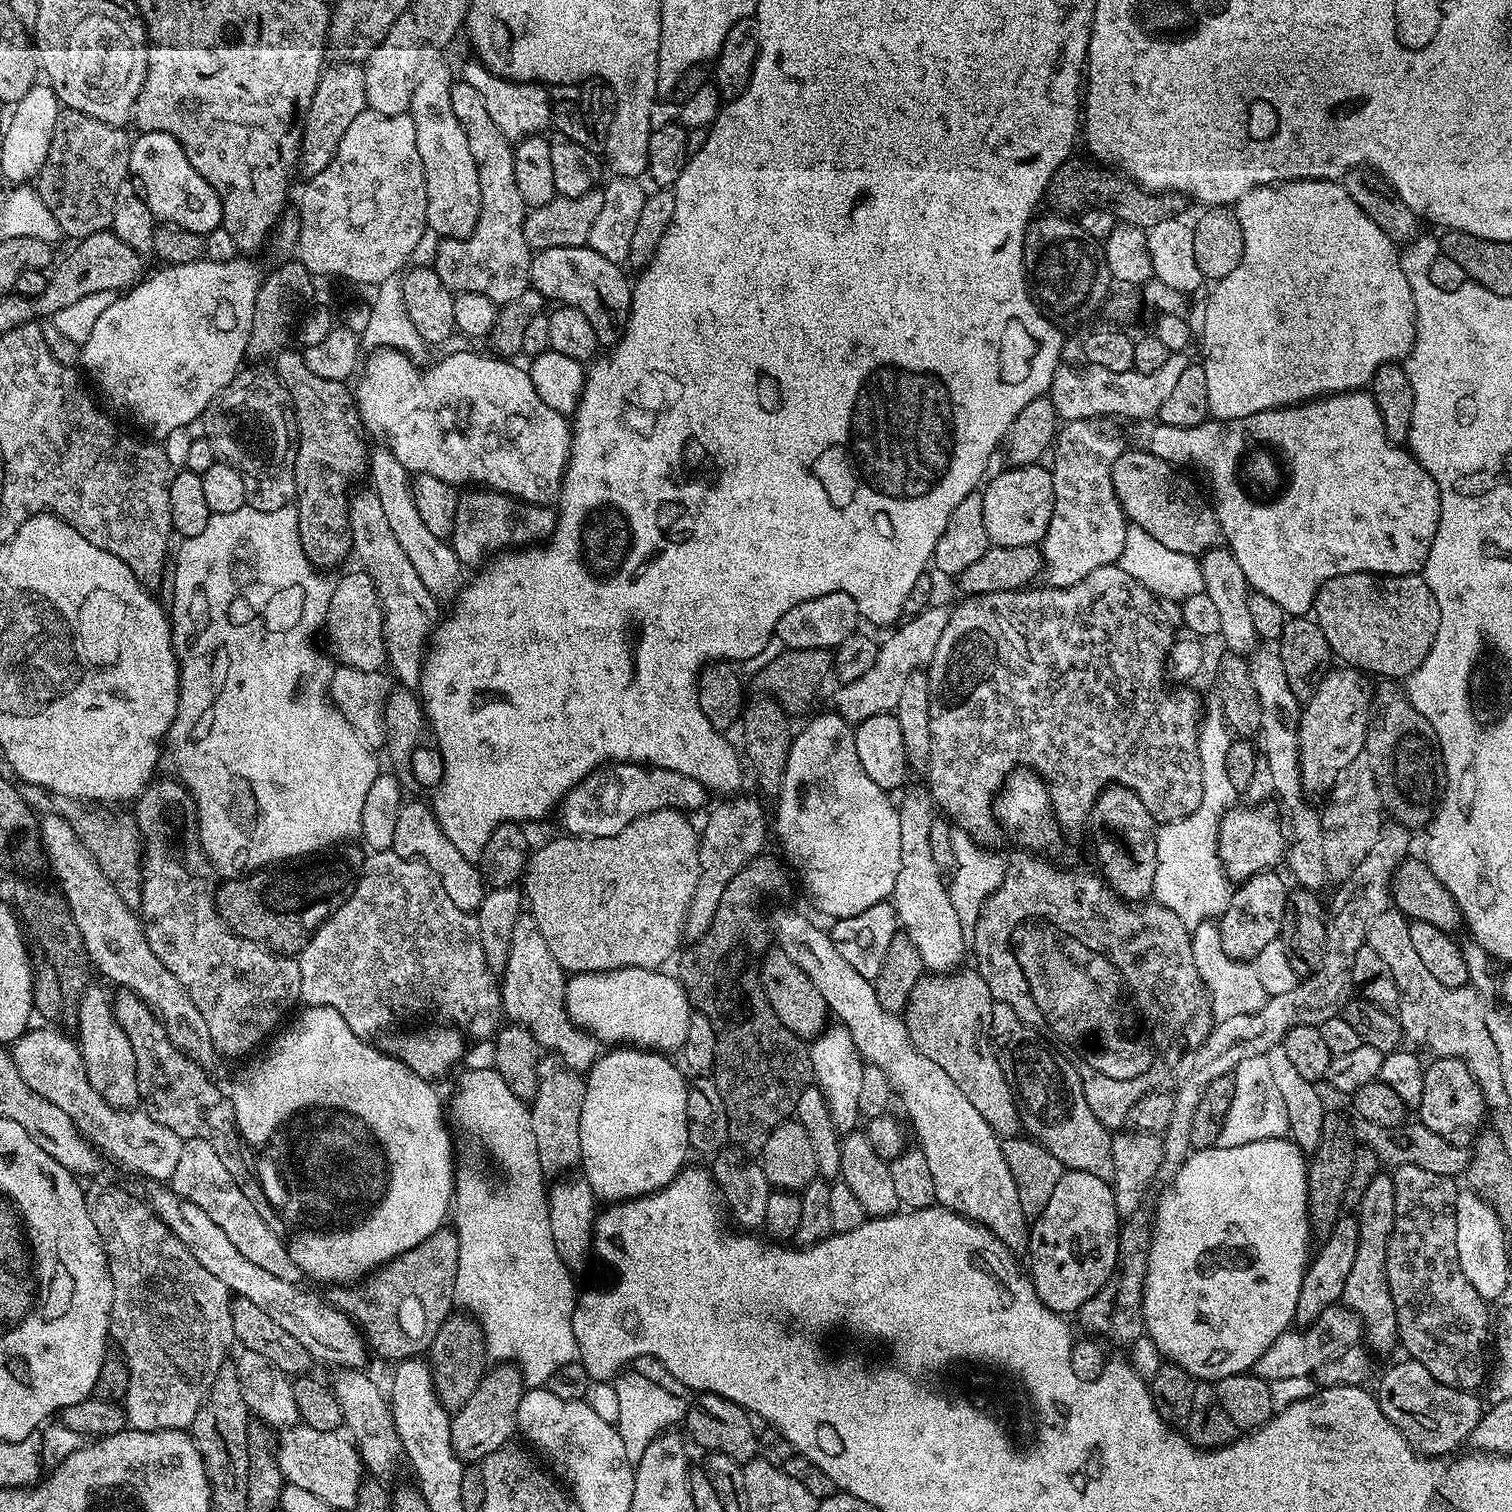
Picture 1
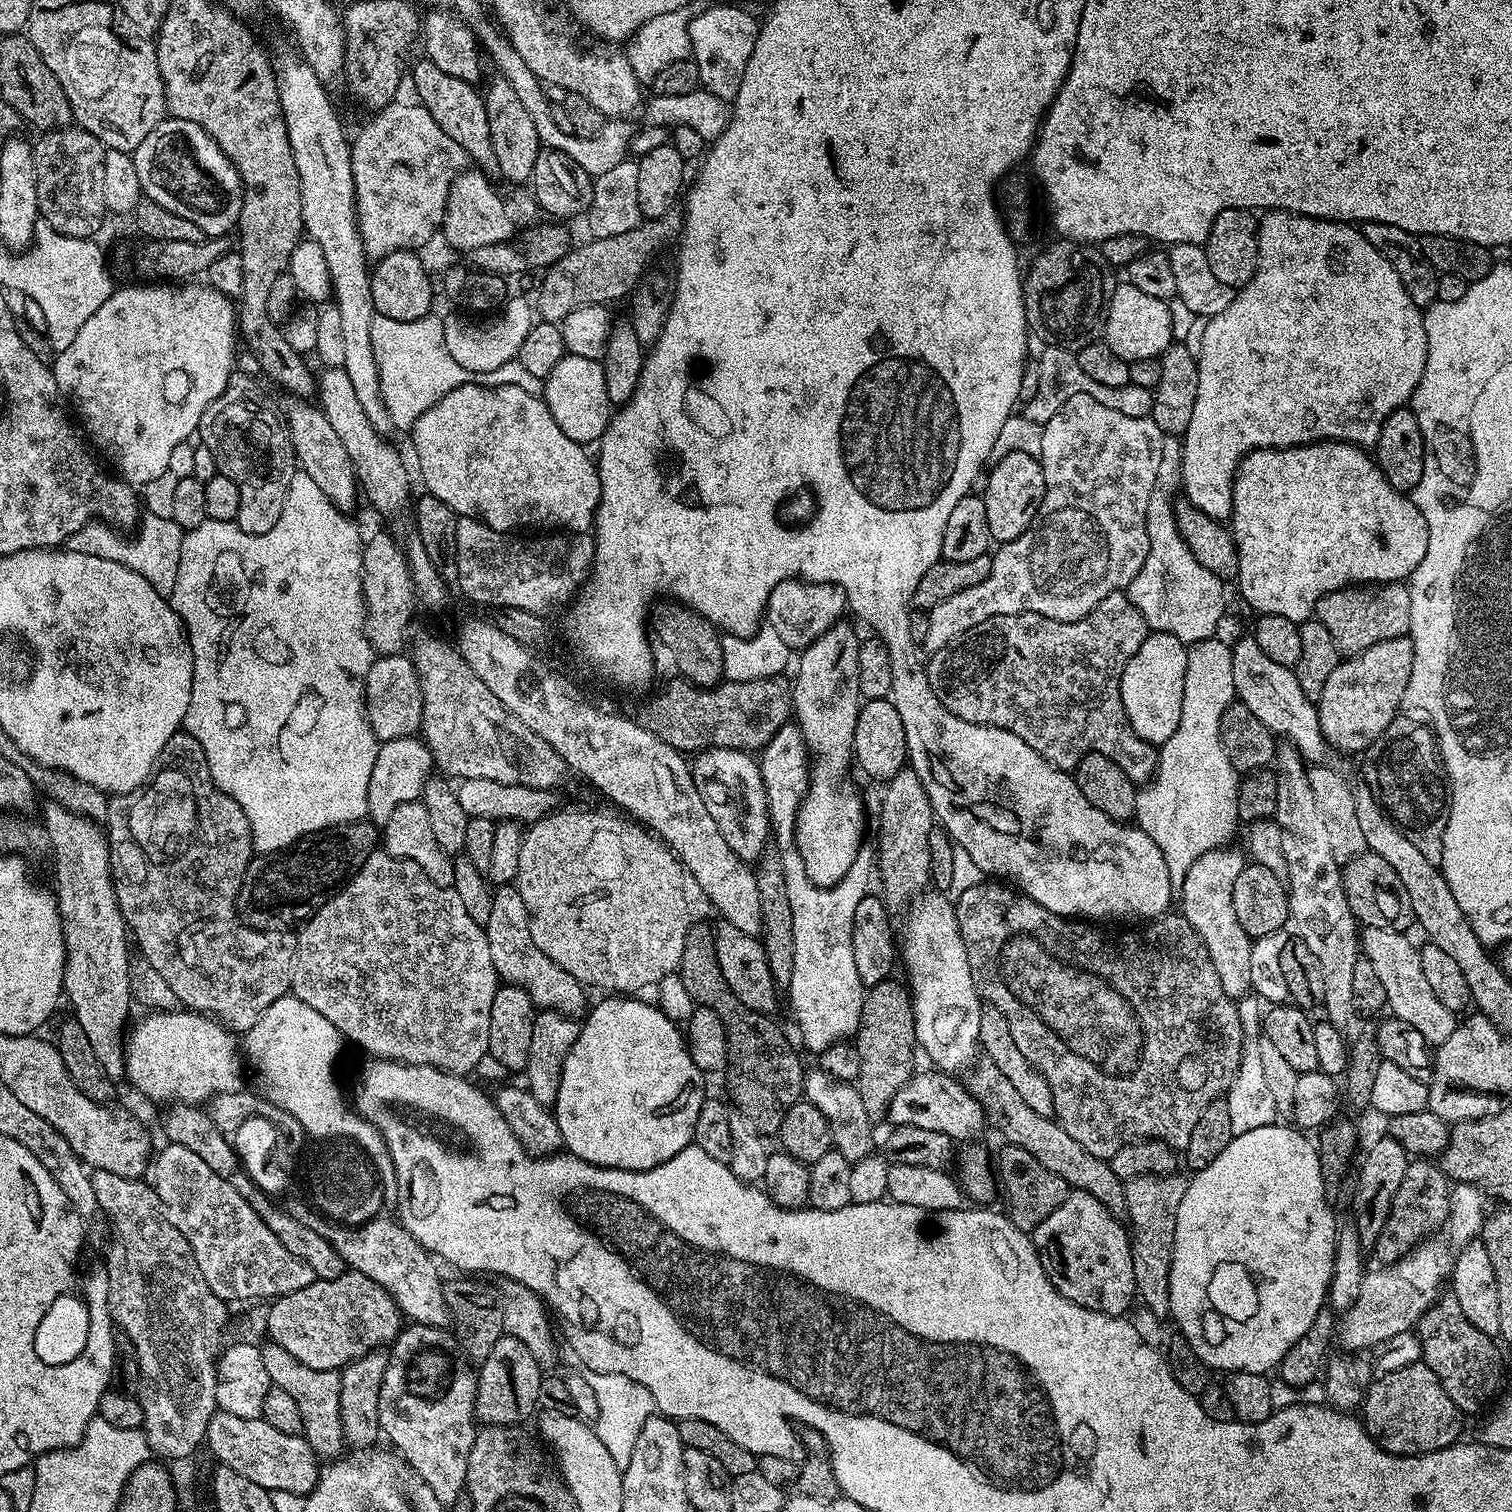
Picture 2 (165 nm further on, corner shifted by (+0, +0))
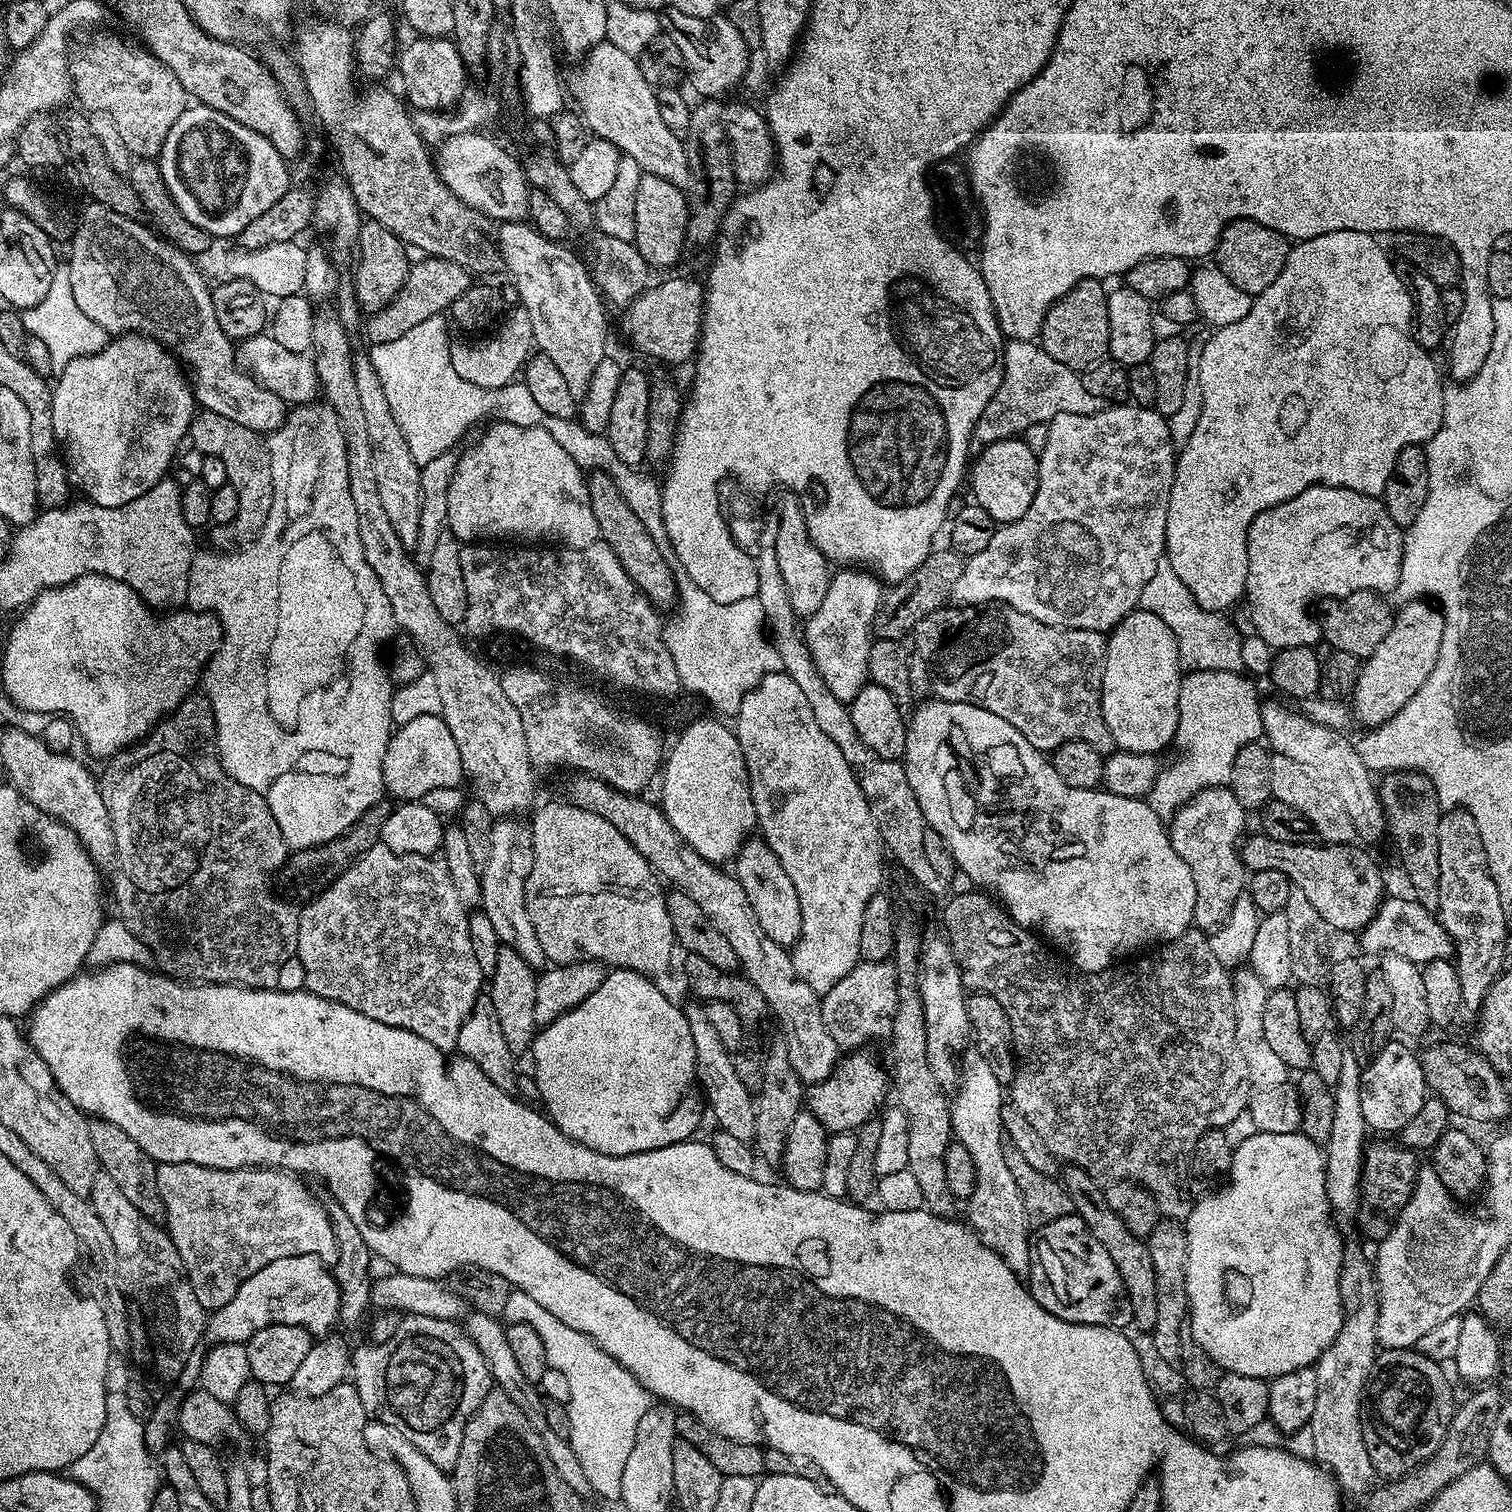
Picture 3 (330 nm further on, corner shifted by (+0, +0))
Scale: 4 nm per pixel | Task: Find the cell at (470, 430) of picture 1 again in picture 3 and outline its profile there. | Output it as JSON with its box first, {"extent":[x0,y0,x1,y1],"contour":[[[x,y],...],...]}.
{"extent":[447,422,600,548],"contour":[[[497,422],[493,428],[488,428],[484,432],[484,437],[477,442],[476,448],[469,450],[465,456],[461,455],[456,462],[454,478],[450,482],[450,506],[448,507],[447,531],[459,538],[462,542],[543,542],[548,546],[563,546],[565,548],[585,548],[600,540],[598,522],[594,519],[594,506],[590,506],[590,494],[588,493],[588,482],[585,469],[576,465],[576,460],[546,434],[546,430],[535,428],[534,426],[514,426]]]}

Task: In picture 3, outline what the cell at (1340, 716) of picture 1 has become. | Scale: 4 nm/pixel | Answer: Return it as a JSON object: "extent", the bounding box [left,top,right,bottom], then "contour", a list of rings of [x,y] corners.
{"extent":[1350,598,1444,730],"contour":[[[1421,598],[1399,606],[1390,634],[1382,638],[1374,654],[1363,657],[1356,685],[1352,687],[1350,707],[1355,723],[1365,724],[1363,727],[1368,730],[1375,730],[1394,718],[1394,714],[1422,690],[1422,682],[1430,678],[1430,670],[1434,670],[1434,662],[1438,662],[1438,649],[1442,647],[1444,613],[1435,603]]]}

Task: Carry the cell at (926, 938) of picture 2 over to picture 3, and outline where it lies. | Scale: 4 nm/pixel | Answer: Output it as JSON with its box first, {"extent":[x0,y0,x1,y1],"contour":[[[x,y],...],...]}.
{"extent":[950,1054,1034,1277],"contour":[[[972,1054],[964,1068],[962,1064],[954,1091],[956,1097],[953,1095],[950,1100],[952,1135],[955,1143],[966,1146],[970,1159],[974,1161],[976,1175],[974,1190],[966,1198],[967,1223],[978,1239],[990,1250],[994,1250],[994,1254],[998,1254],[1016,1276],[1027,1277],[1032,1271],[1034,1252],[1030,1247],[1030,1229],[1026,1210],[1022,1206],[1022,1194],[1006,1166],[1006,1137],[1000,1117],[1006,1103],[1005,1085],[994,1078],[994,1070],[986,1066],[981,1056]]]}

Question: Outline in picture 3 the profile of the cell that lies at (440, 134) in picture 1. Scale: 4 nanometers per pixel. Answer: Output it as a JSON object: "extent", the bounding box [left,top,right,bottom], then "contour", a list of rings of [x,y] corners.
{"extent":[494,222,608,398],"contour":[[[528,222],[501,223],[494,239],[496,247],[500,249],[503,267],[508,267],[508,272],[516,283],[516,292],[520,295],[519,303],[530,314],[530,326],[534,326],[535,347],[544,352],[546,358],[554,362],[554,366],[558,366],[558,371],[568,383],[570,394],[577,398],[587,397],[594,372],[606,356],[604,343],[608,340],[608,320],[604,317],[605,301],[593,283],[589,267],[567,248],[567,243],[548,240]]]}

